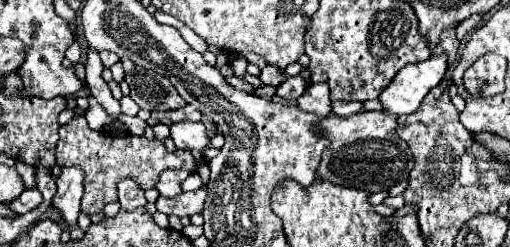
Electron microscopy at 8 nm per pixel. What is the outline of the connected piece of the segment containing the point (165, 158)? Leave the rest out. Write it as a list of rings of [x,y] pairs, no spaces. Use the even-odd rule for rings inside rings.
[[[75,115],[67,125],[59,127],[59,143],[57,143],[57,165],[59,167],[79,167],[85,173],[85,195],[81,199],[81,211],[87,215],[95,215],[103,211],[107,203],[117,201],[117,183],[125,177],[137,181],[141,189],[153,189],[159,181],[159,175],[165,169],[187,169],[195,173],[199,163],[191,151],[177,149],[167,151],[163,141],[145,139],[133,133],[123,133],[125,137],[117,137],[111,131],[93,131],[87,125],[85,115]]]

